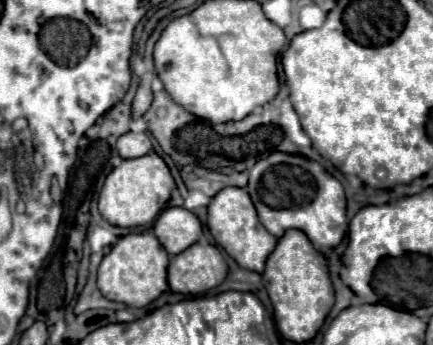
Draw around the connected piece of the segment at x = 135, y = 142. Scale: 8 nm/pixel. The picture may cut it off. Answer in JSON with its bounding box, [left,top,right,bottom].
[118,133,152,159]

